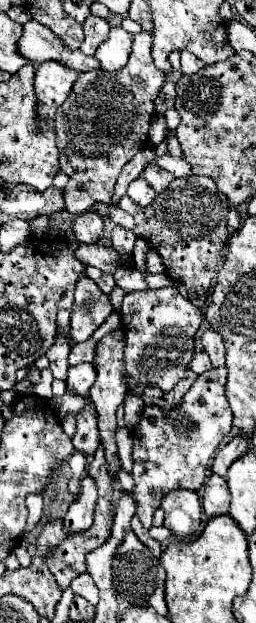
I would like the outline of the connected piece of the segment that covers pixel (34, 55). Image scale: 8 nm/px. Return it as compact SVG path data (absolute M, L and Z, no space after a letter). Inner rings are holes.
M30 21L24 25L20 43L18 43L18 51L24 59L30 59L36 65L40 65L48 59L54 59L54 61L60 61L78 71L90 71L90 69L100 67L100 63L94 57L84 55L80 49L70 51L62 43L62 39L58 39L48 27L44 27L38 21Z

